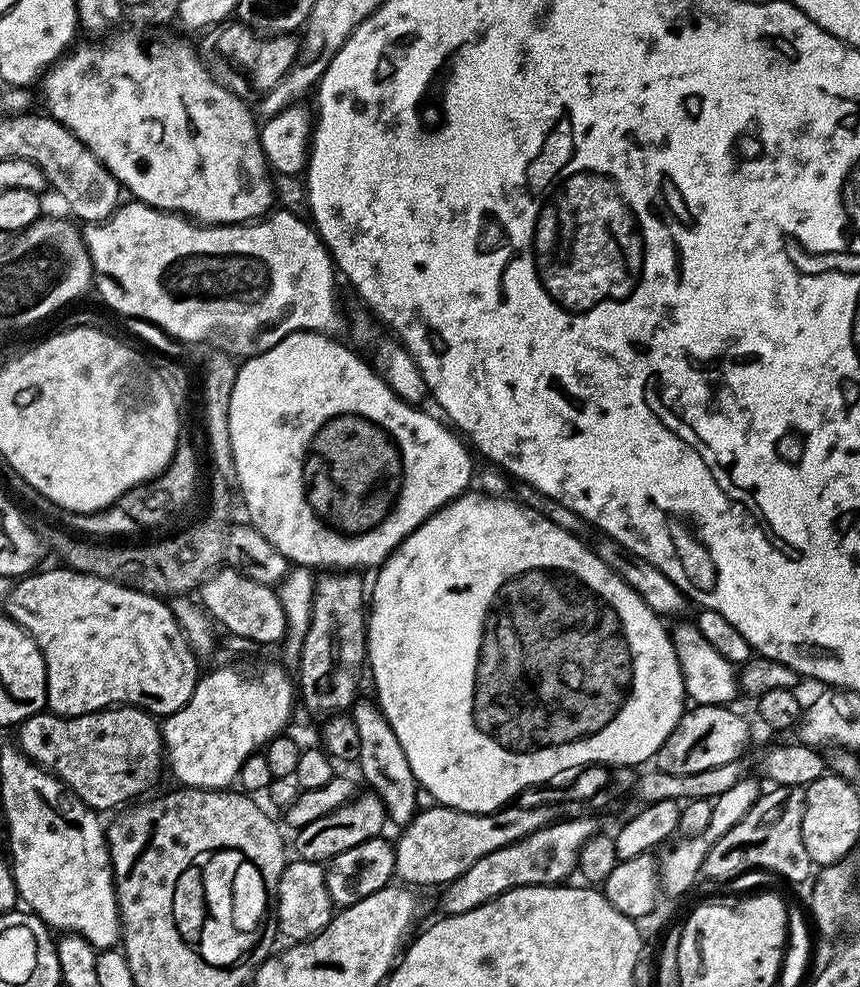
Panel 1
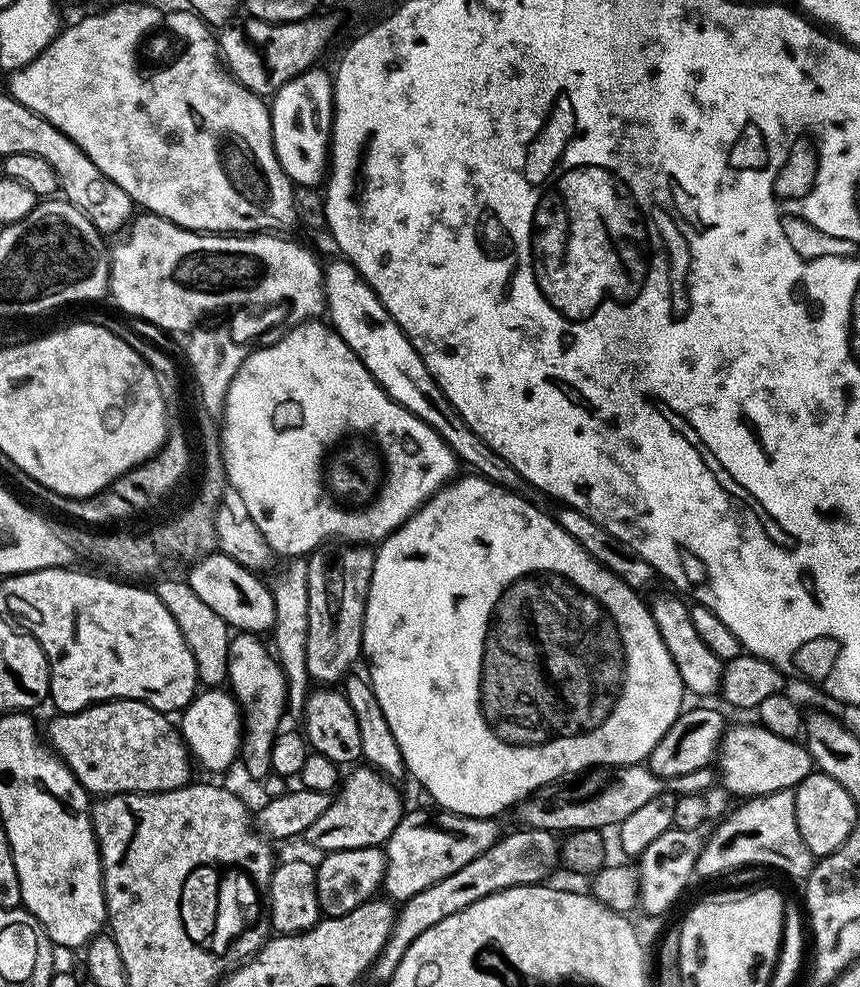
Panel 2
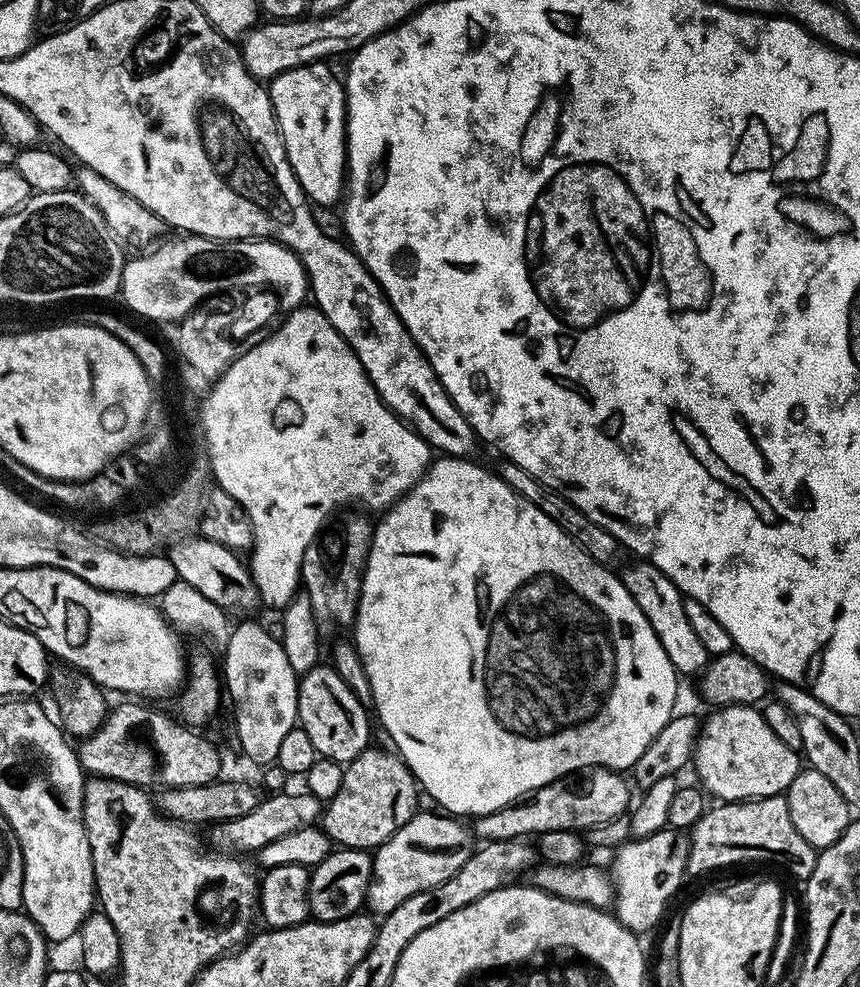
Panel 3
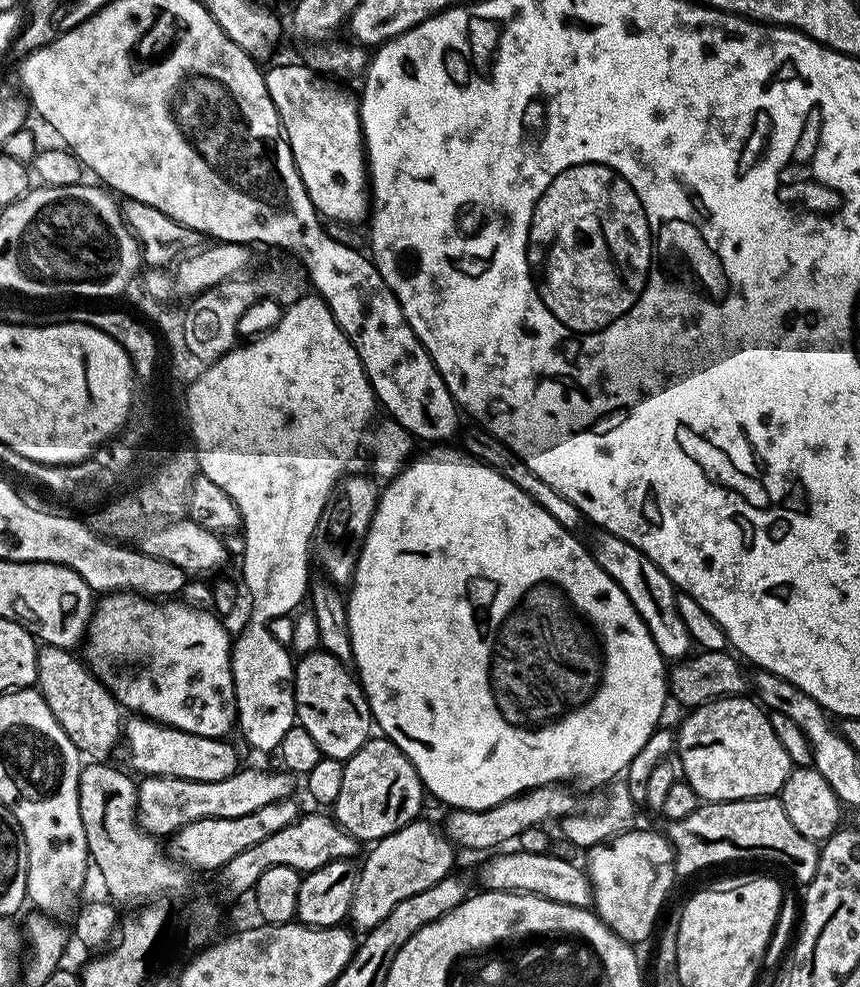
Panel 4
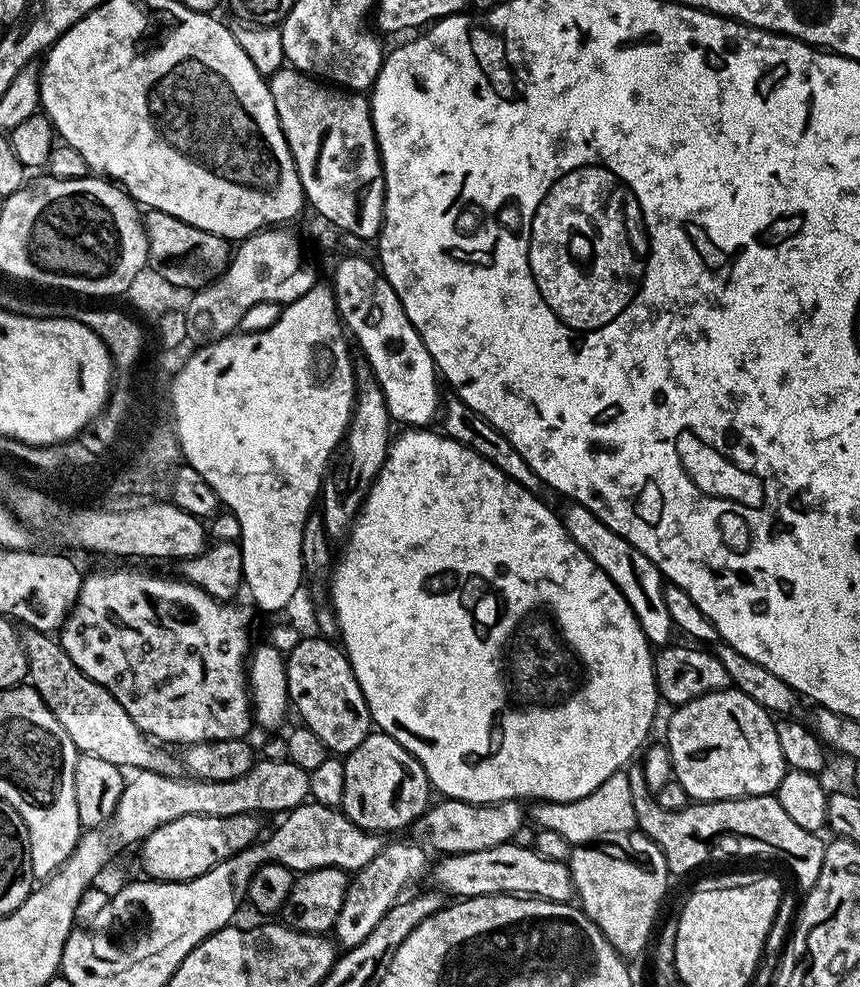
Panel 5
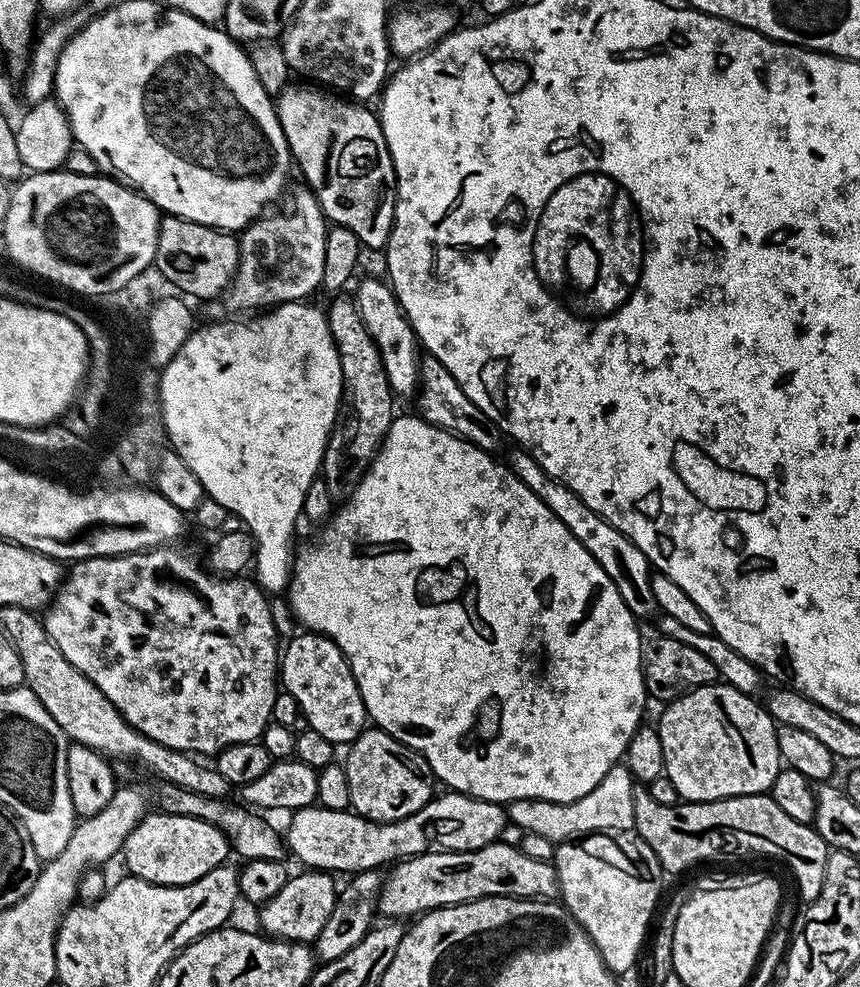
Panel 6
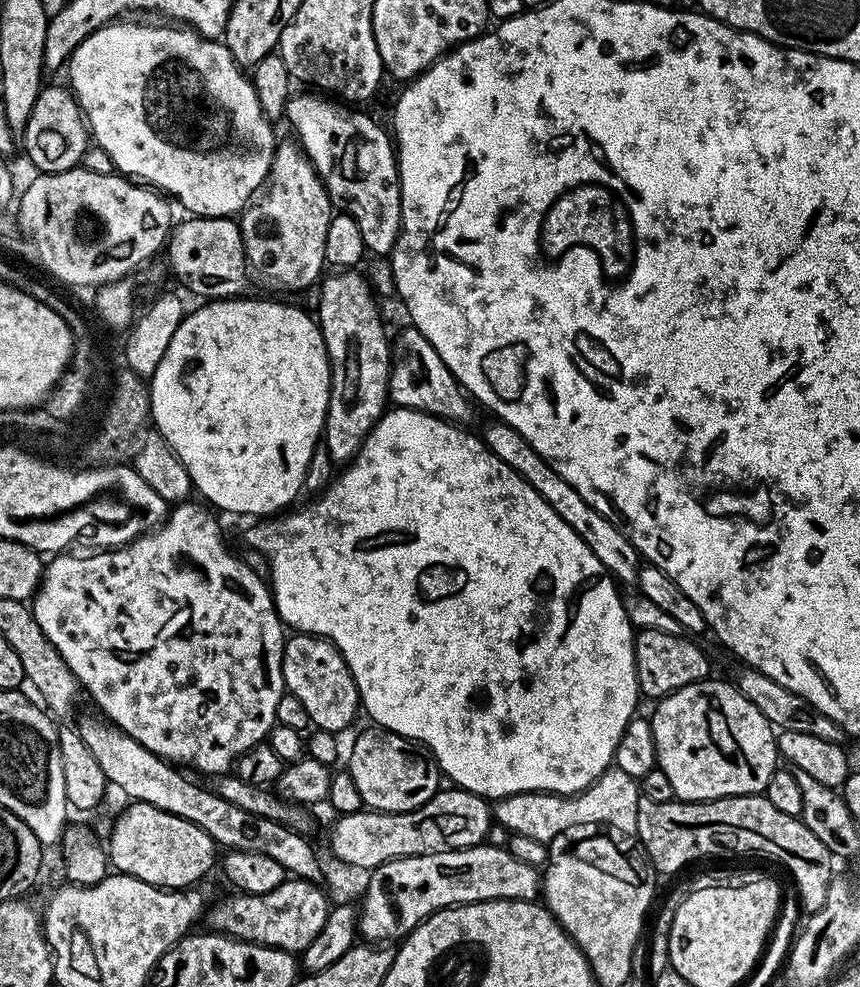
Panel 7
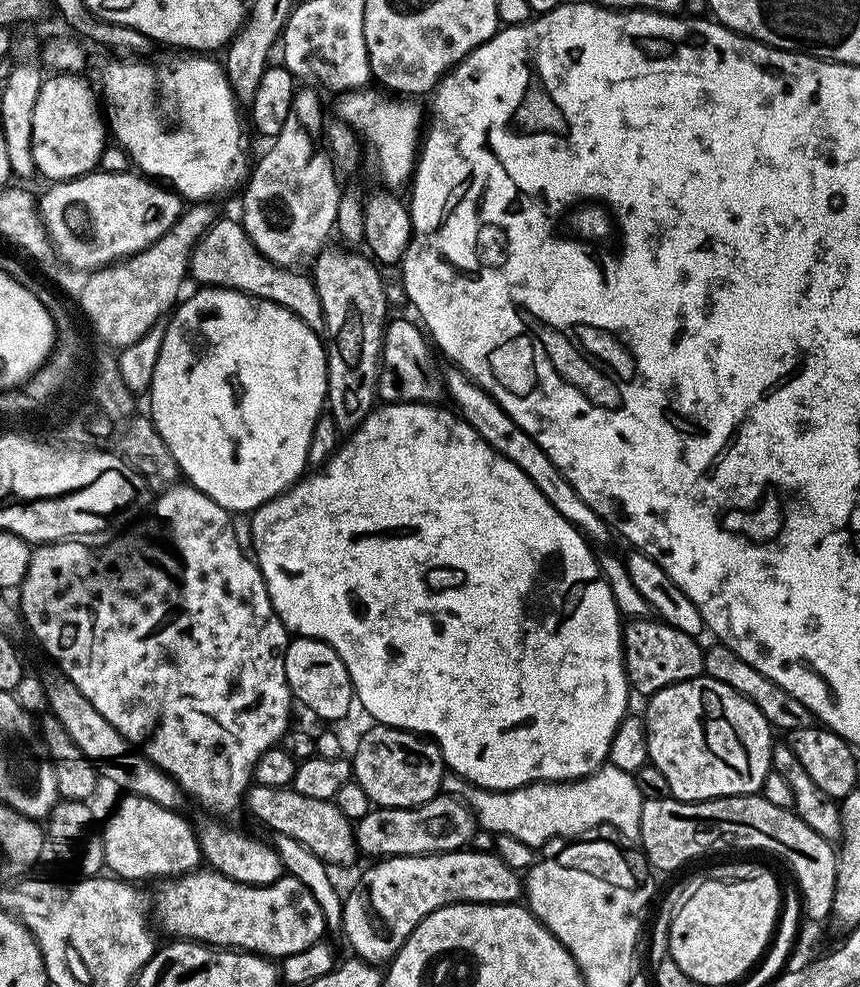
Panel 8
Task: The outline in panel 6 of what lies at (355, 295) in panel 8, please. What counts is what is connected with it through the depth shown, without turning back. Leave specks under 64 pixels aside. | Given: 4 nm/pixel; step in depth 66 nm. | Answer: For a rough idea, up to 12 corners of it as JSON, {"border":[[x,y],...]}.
{"border":[[340,294],[326,315],[344,396],[322,475],[343,502],[394,419],[380,351]]}

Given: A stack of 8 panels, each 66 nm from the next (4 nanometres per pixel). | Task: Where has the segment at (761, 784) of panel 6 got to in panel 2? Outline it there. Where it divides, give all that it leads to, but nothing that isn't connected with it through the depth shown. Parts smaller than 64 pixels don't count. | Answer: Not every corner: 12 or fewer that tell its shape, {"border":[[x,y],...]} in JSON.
{"border":[[736,724],[720,737],[718,780],[751,798],[795,789],[807,747]]}

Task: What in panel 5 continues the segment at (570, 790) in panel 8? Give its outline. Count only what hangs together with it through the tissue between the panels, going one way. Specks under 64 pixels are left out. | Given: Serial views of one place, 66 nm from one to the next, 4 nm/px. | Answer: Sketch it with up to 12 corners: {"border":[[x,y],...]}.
{"border":[[628,772],[570,802],[533,803],[540,828],[588,846],[637,827]]}

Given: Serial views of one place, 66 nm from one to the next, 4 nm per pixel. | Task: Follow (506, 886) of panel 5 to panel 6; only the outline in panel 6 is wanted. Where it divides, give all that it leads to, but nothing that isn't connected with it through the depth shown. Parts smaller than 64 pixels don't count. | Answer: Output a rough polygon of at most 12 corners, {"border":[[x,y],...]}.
{"border":[[512,844],[423,852],[383,881],[379,915],[484,896],[551,901],[555,867]]}

